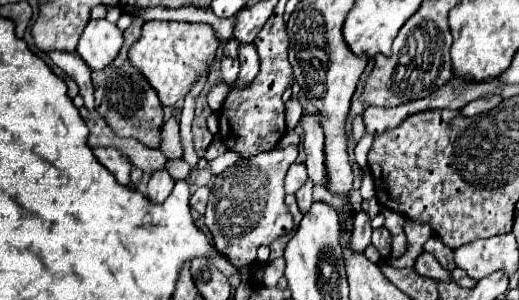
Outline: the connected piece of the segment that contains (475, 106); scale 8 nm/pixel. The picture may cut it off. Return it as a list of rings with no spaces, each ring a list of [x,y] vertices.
[[[489,95],[489,97],[483,97],[483,99],[477,99],[477,101],[471,101],[469,105],[465,105],[461,109],[463,115],[477,115],[477,113],[483,113],[483,111],[489,111],[493,109],[495,105],[499,105],[503,101],[503,97],[499,95]]]

